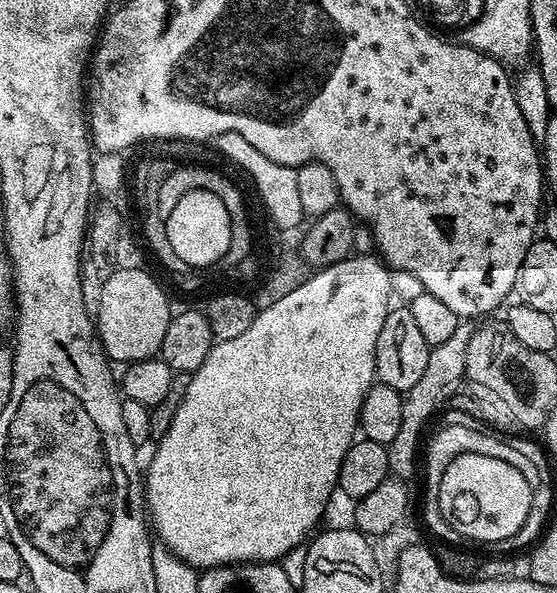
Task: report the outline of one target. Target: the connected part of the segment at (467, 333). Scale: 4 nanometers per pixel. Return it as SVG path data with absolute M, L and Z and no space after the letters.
M462 321L449 340L430 349L430 358L426 361L425 372L422 373L421 379L418 380L417 384L415 384L412 389L403 394L401 428L398 429L397 436L394 437L394 440L386 445L388 449L388 470L395 478L408 481L411 480L410 477L415 471L417 474L418 463L416 467L416 453L418 451L418 443L420 441L422 429L425 427L430 417L435 413L437 407L443 404L446 405L457 394L458 390L456 389L458 385L460 383L463 384L465 378L466 350L469 349L469 343L472 340L473 334L473 326L469 322Z

